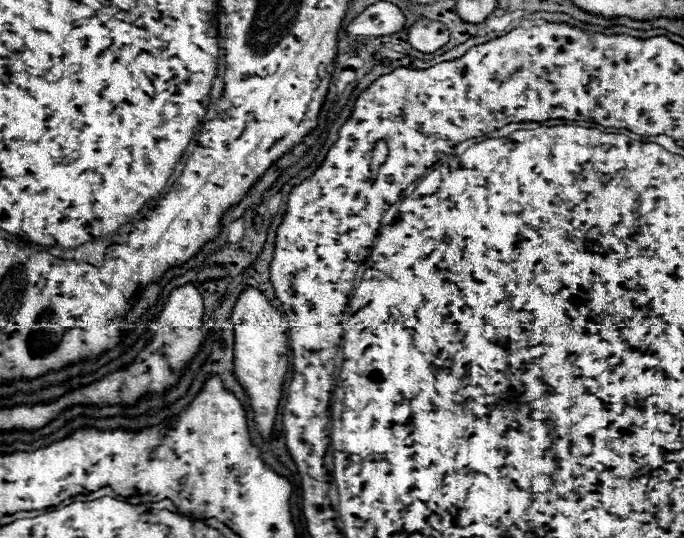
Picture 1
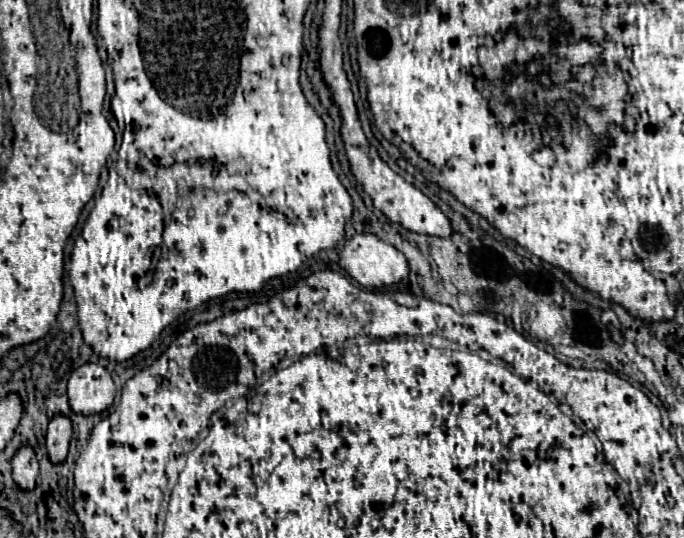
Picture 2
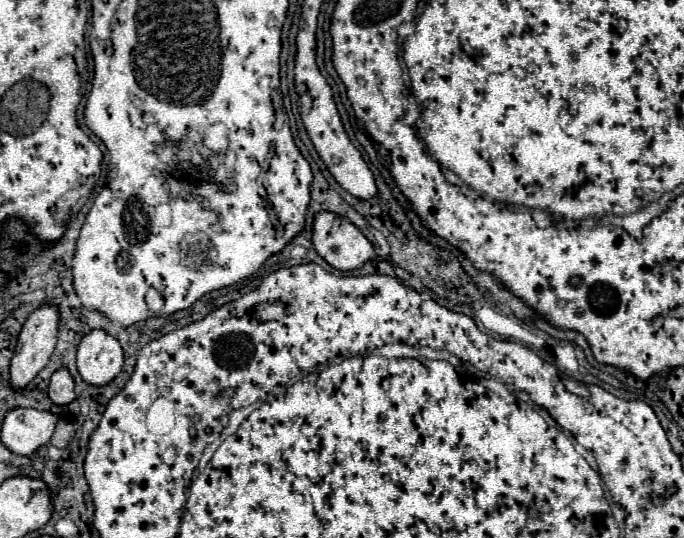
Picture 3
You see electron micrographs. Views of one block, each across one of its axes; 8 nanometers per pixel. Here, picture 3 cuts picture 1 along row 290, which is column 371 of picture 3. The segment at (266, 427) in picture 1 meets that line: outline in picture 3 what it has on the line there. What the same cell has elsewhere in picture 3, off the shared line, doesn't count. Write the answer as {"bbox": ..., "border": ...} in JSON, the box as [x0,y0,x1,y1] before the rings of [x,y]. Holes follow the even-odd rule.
{"bbox":[312,212,378,272],"border":[[[332,212],[316,214],[312,244],[332,268],[342,272],[360,270],[368,260],[378,256],[360,228]]]}

